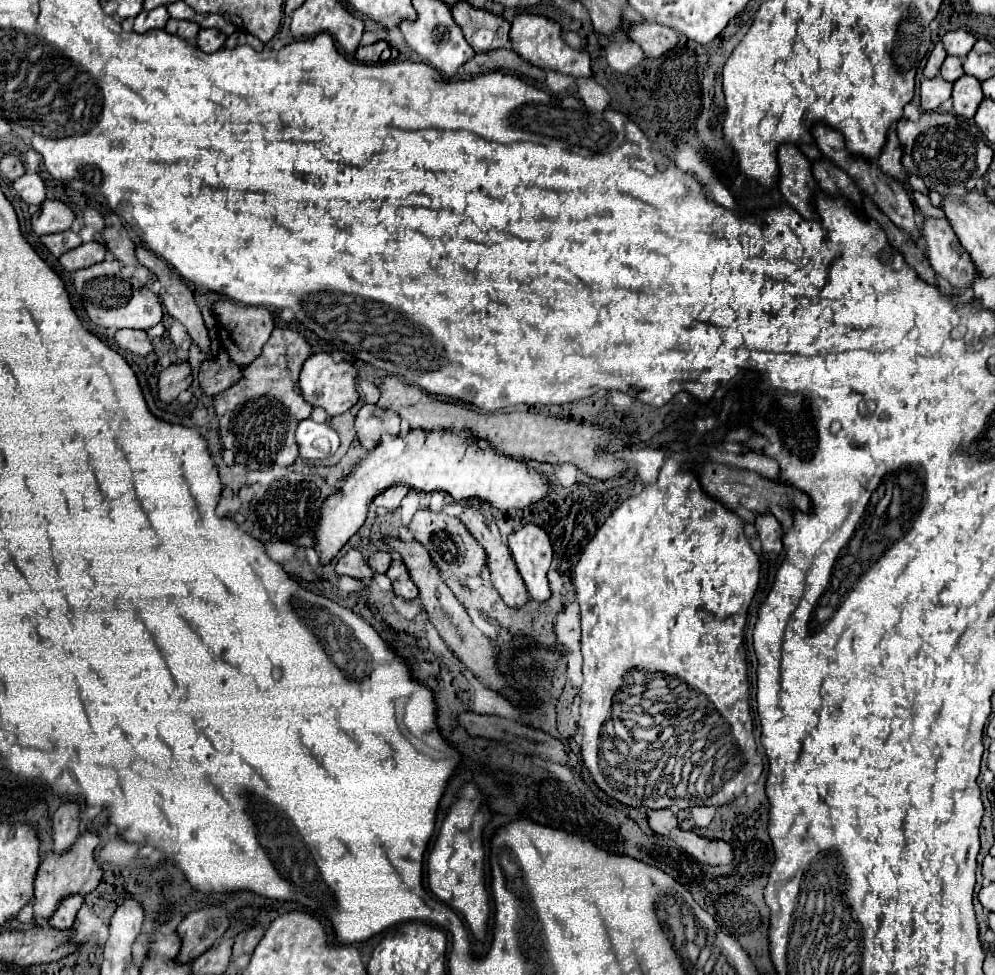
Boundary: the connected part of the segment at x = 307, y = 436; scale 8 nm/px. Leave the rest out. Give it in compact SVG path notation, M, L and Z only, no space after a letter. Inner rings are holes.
M301 420L295 430L295 442L301 458L323 460L339 448L339 436L329 424L317 424L313 420Z

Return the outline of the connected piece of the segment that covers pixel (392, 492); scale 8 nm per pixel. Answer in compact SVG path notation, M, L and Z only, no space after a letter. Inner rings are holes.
M397 484L397 486L393 486L393 488L387 488L387 490L379 492L379 496L377 496L373 502L375 502L375 506L383 506L383 508L387 508L387 510L395 510L395 508L401 504L401 500L405 498L407 492L409 492L407 486Z

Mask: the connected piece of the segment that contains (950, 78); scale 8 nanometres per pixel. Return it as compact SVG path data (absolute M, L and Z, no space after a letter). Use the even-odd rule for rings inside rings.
M947 56L943 66L941 66L941 76L947 80L947 82L955 82L959 76L963 76L963 62L961 58L957 56Z

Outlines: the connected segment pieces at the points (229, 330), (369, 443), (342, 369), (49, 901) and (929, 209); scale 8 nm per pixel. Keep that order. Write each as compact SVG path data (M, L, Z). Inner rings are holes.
M215 302L213 312L217 314L219 336L221 336L223 346L227 348L231 360L237 366L249 366L261 354L261 348L263 348L263 344L267 342L267 338L273 330L271 312L261 310L259 306L251 308L251 306L243 306L243 304L235 304L235 302Z
M363 404L355 418L355 430L361 444L371 450L379 446L383 434L399 434L399 416L391 410L379 410L375 404Z
M321 352L321 354L309 356L303 362L301 374L299 374L299 388L303 392L303 398L311 406L321 406L329 416L337 416L351 410L359 400L359 394L355 390L355 374L357 372L349 362L335 362L329 354Z
M83 832L81 838L65 852L65 854L51 854L47 856L39 870L37 870L37 878L35 878L35 900L33 900L33 920L35 924L47 924L49 918L55 914L55 908L59 908L57 904L61 904L63 898L73 896L73 894L89 894L97 888L97 884L101 882L101 868L95 862L93 850L99 846L99 838L97 834L91 832Z
M913 192L913 200L917 204L917 208L923 212L923 216L933 216L933 218L945 218L945 212L941 208L935 208L929 198L921 192Z

